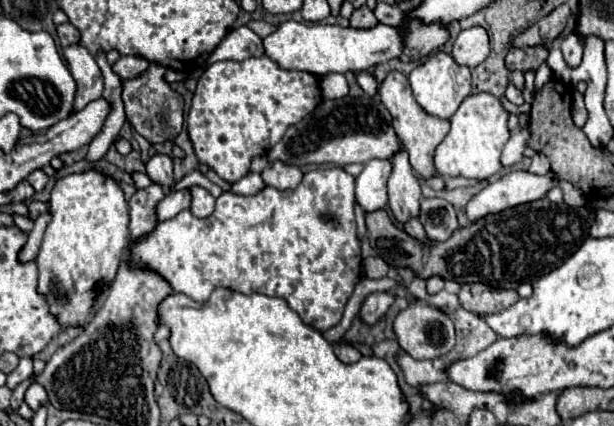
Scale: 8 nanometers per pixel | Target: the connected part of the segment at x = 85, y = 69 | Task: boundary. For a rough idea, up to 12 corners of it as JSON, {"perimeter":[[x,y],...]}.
{"perimeter":[[81,45],[63,55],[77,83],[73,113],[101,97],[103,77]]}

